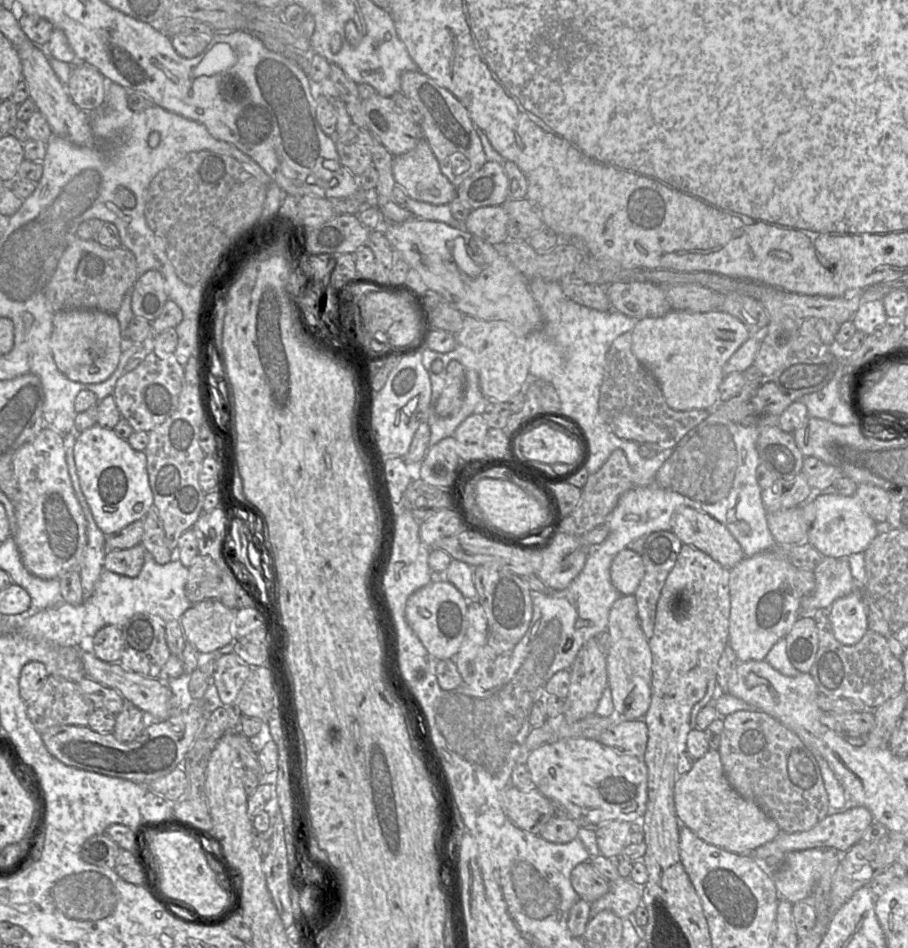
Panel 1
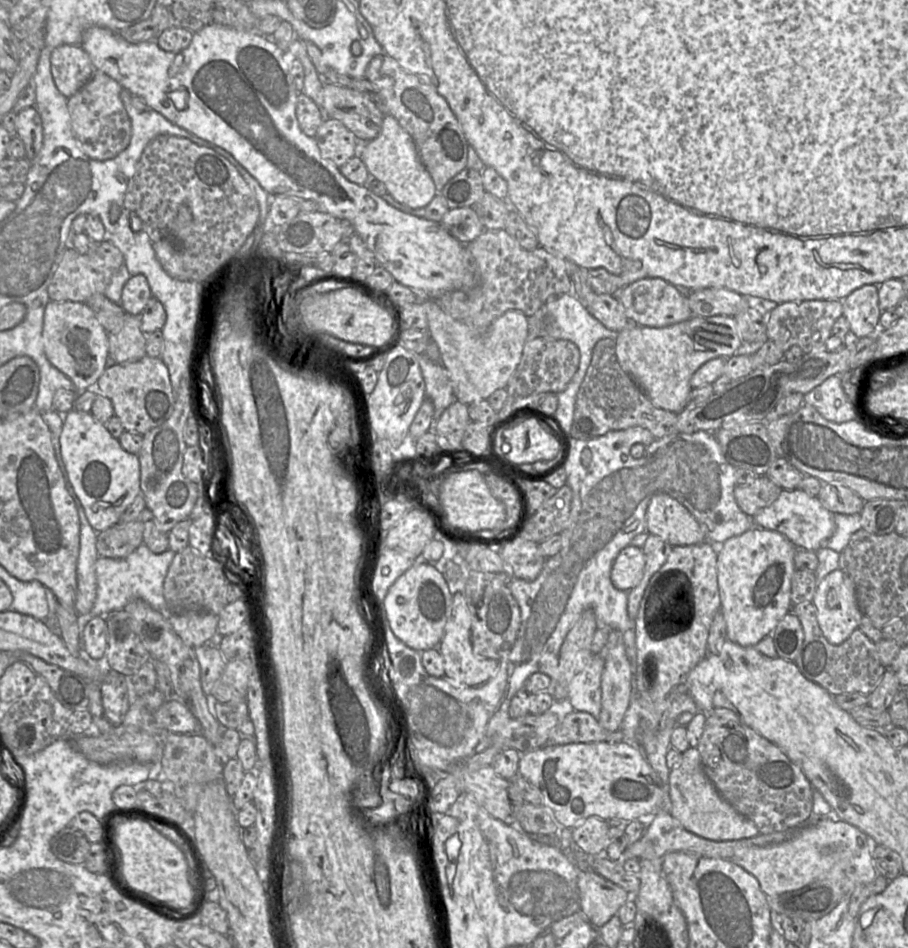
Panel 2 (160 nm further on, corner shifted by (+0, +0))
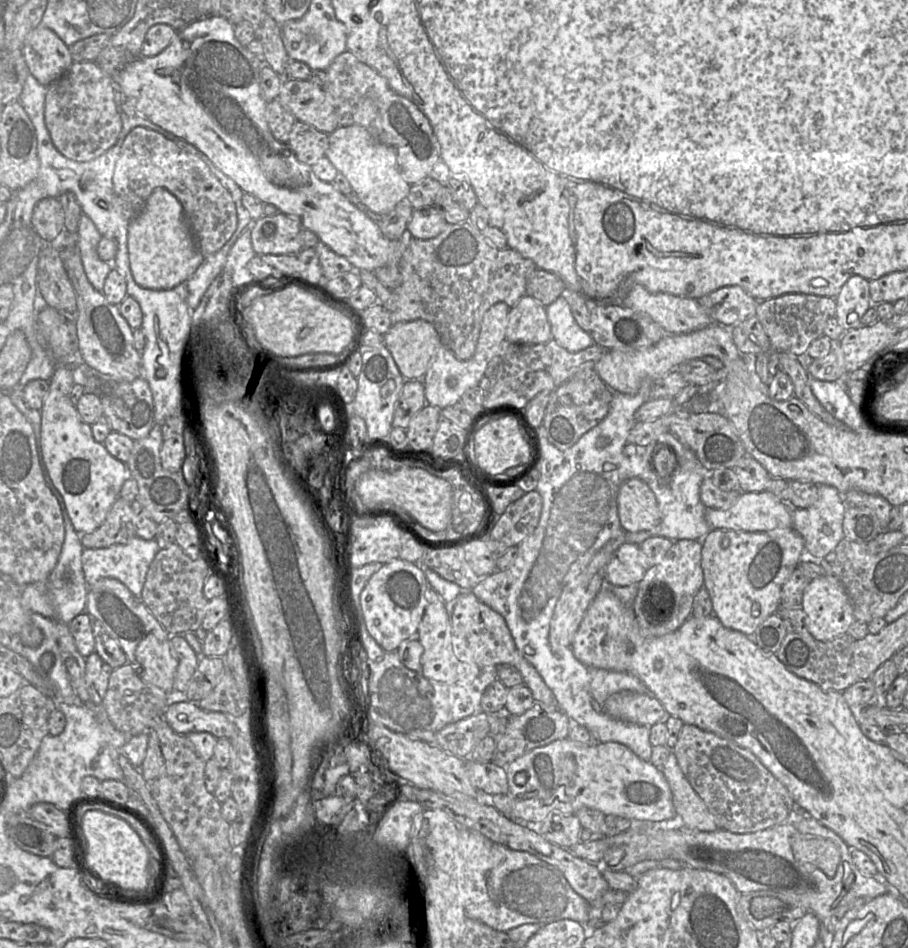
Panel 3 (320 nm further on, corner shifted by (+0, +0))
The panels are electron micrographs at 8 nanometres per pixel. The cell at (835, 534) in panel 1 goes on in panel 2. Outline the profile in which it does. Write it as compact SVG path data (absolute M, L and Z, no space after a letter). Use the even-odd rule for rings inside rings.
M782 489L778 498L756 513L752 520L754 527L779 532L797 548L811 551L824 547L835 529L834 514L822 506L817 496L810 496L799 489Z

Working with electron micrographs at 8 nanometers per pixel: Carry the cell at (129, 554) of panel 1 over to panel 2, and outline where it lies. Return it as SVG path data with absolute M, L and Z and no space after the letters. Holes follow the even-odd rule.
M140 521L116 523L97 533L96 549L99 556L125 558L143 543Z

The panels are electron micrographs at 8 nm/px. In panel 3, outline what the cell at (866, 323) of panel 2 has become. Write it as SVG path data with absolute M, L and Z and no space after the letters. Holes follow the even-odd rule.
M859 275L851 276L835 297L835 317L845 329L861 327L861 318L873 305L870 298L869 281Z

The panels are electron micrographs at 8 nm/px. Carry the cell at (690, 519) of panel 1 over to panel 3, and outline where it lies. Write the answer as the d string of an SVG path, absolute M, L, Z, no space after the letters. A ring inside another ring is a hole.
M639 478L624 481L617 494L617 511L625 532L650 530L661 521L656 496Z

